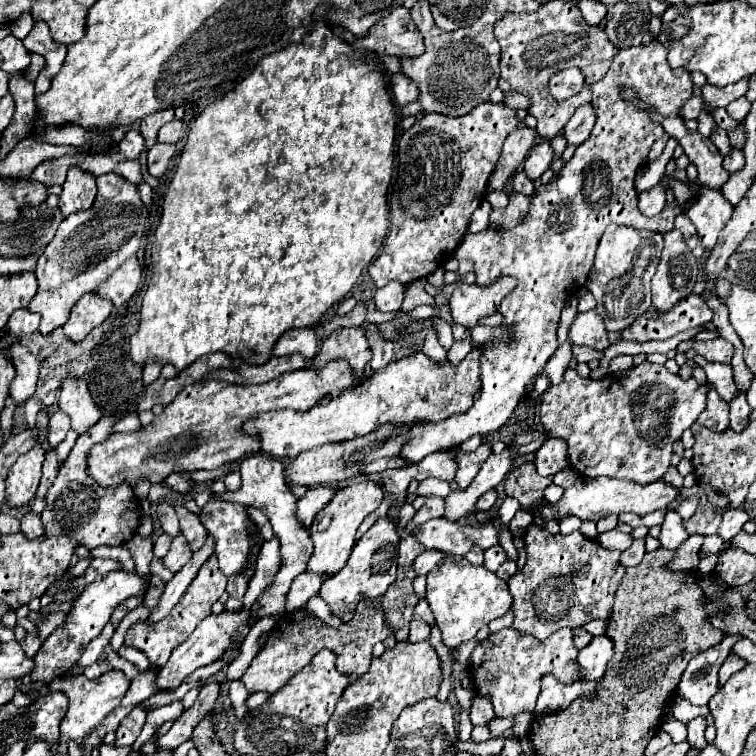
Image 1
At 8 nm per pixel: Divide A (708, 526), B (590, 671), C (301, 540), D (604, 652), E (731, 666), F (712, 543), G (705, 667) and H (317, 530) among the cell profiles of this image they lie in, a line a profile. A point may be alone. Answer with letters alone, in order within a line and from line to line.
A
B D
C
E
F
G
H

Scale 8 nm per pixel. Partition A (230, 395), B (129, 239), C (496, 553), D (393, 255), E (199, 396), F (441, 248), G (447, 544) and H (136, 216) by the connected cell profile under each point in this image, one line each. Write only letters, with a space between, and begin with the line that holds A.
A E
B H
C
D F
G

